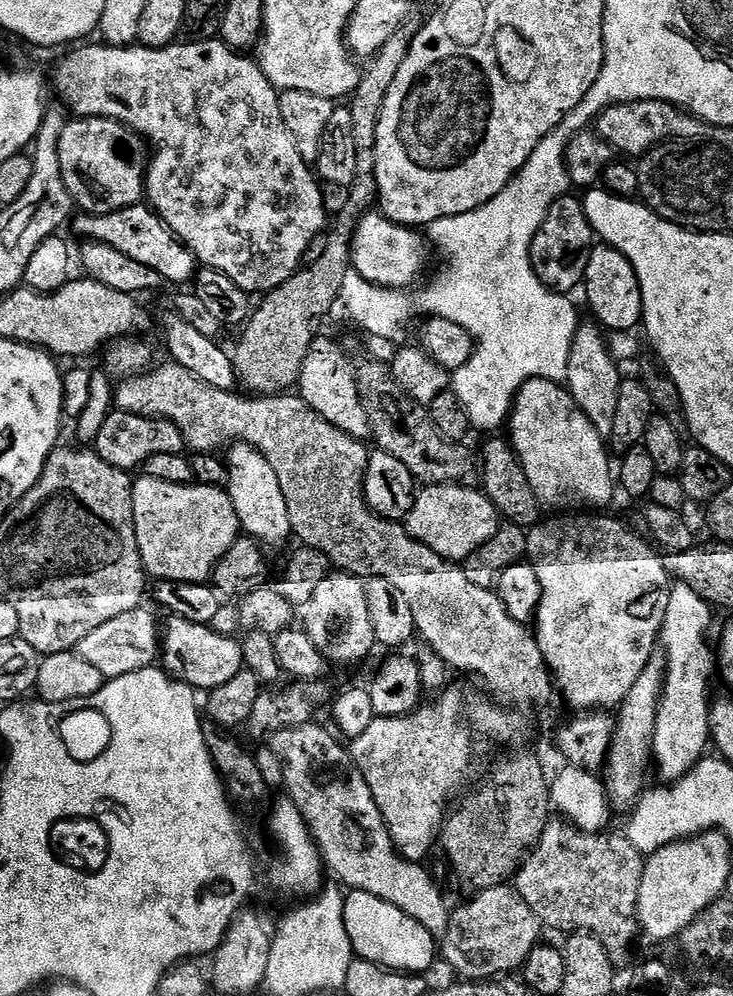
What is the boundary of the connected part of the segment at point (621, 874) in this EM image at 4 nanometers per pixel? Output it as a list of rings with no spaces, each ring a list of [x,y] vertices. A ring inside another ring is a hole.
[[[556,818],[544,825],[536,847],[528,853],[514,877],[514,891],[534,910],[545,929],[557,928],[563,934],[591,933],[600,940],[612,958],[624,956],[632,944],[632,931],[638,928],[636,903],[640,886],[642,854],[629,842],[627,835],[608,836],[586,832]]]

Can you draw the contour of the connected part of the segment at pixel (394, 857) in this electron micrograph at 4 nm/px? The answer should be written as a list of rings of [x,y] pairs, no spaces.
[[[316,722],[294,724],[291,728],[283,728],[271,733],[272,752],[284,771],[284,784],[288,787],[287,799],[299,810],[320,850],[321,861],[329,873],[349,891],[372,894],[390,905],[396,906],[403,913],[409,914],[420,925],[430,930],[433,936],[443,936],[449,926],[451,909],[448,908],[441,890],[431,880],[428,872],[419,863],[404,859],[397,852],[388,827],[385,825],[378,806],[374,802],[366,780],[352,763],[352,754],[347,747],[344,748],[324,728],[319,728]]]

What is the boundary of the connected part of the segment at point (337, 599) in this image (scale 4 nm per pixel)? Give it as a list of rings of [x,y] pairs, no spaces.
[[[339,570],[329,571],[311,595],[310,602],[302,607],[304,614],[303,635],[317,647],[329,665],[360,664],[372,648],[377,647],[373,623],[370,622],[365,581],[358,576]]]

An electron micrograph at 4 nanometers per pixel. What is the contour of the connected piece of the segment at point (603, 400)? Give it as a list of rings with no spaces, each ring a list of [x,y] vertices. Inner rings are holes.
[[[592,322],[581,323],[577,329],[574,342],[571,344],[570,359],[567,363],[567,374],[564,386],[571,394],[576,408],[587,416],[601,438],[609,439],[612,432],[612,421],[616,410],[617,394],[622,381],[617,363],[608,354],[608,347],[601,329]]]

